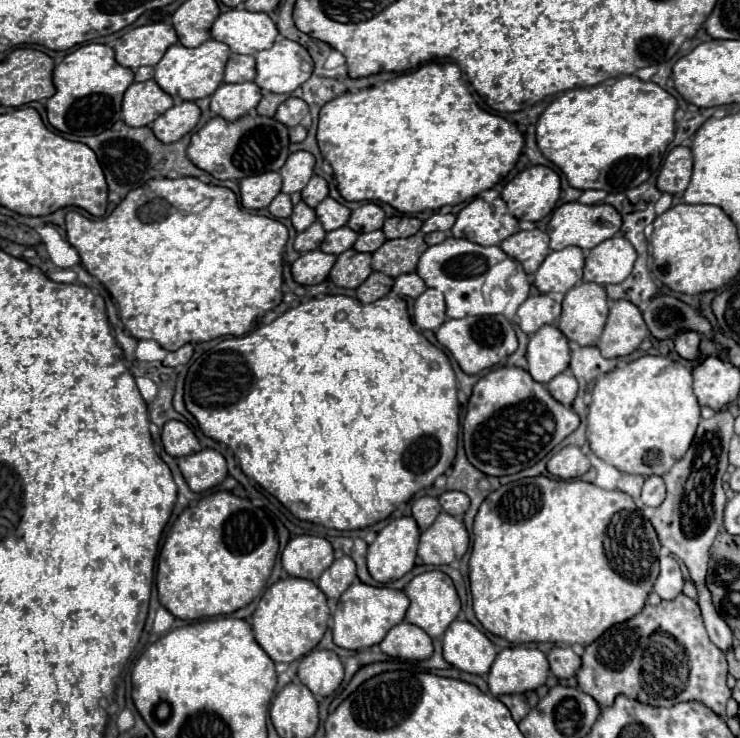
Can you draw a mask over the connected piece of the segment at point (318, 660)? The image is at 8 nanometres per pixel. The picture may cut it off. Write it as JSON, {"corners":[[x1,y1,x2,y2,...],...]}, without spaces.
{"corners":[[315,649,301,659,297,677,311,689,313,695,327,697,341,685,343,665,333,651]]}

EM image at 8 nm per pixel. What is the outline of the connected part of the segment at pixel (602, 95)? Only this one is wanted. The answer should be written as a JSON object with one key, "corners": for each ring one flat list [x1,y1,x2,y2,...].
{"corners":[[625,75,595,87,579,87,557,97,537,121,537,145,541,153,553,161,575,189,603,189,619,193,647,181,659,169,669,143,675,137,677,99,653,81,641,81,635,75]]}

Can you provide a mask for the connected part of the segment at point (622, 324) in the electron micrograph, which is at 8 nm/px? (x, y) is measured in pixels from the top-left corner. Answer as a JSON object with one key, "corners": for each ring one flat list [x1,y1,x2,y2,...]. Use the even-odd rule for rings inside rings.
{"corners":[[625,299,613,301,607,325,597,343,603,357,623,357,633,353,649,335,641,311]]}

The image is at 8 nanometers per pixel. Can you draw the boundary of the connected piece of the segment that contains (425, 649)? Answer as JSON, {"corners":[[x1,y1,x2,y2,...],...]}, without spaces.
{"corners":[[413,623,395,625,381,641,381,651,393,659,429,659,433,655,431,637]]}

